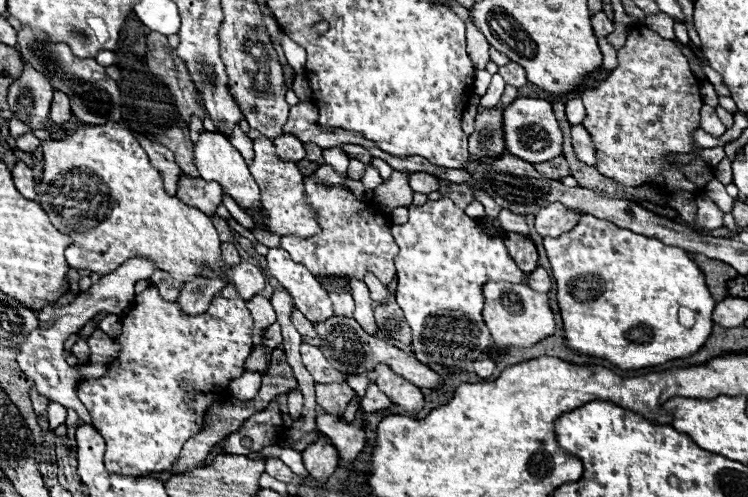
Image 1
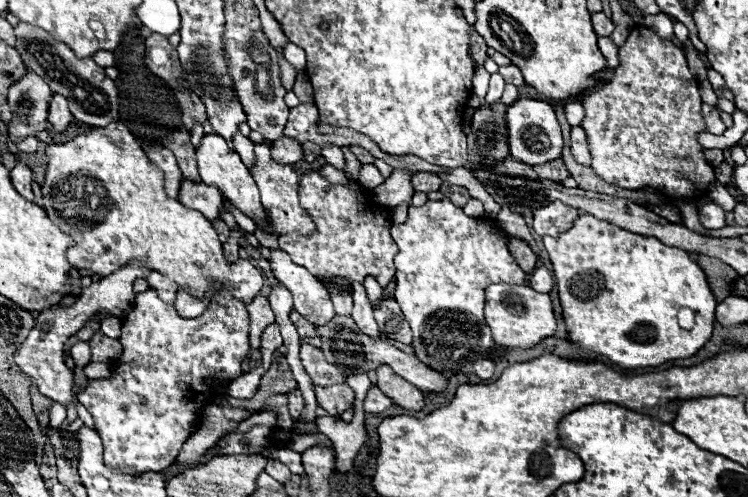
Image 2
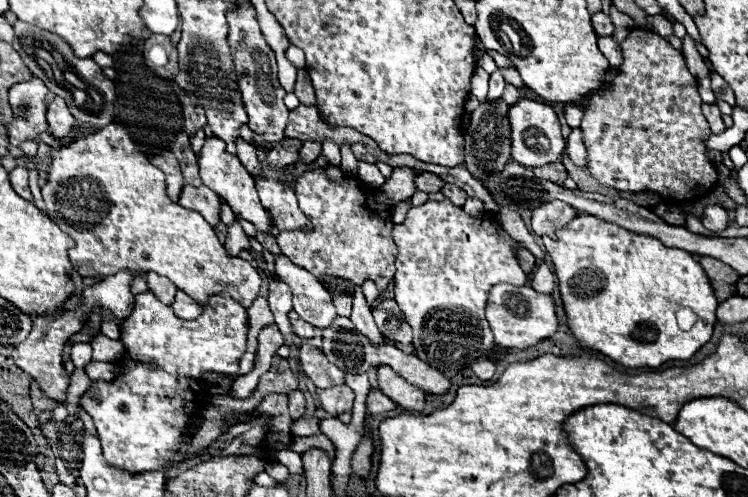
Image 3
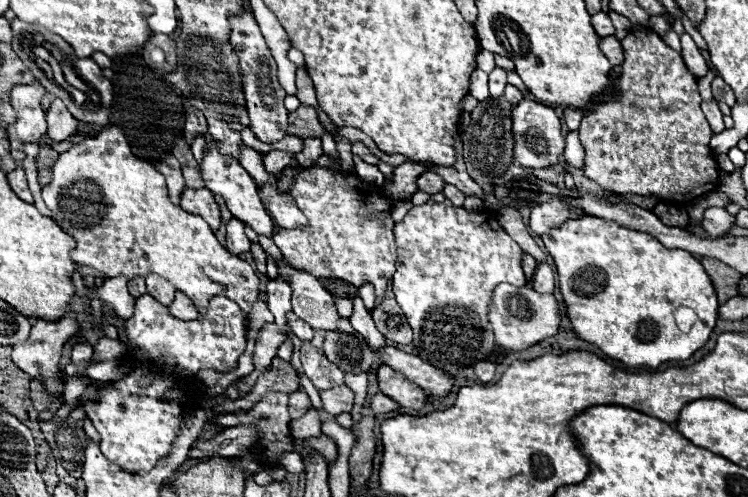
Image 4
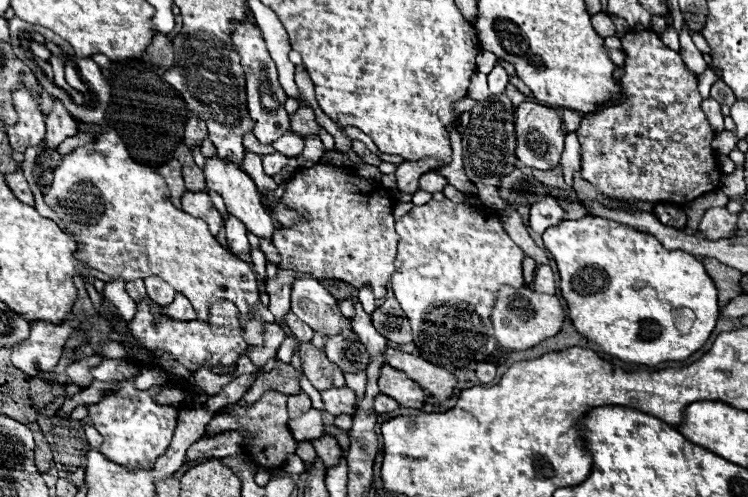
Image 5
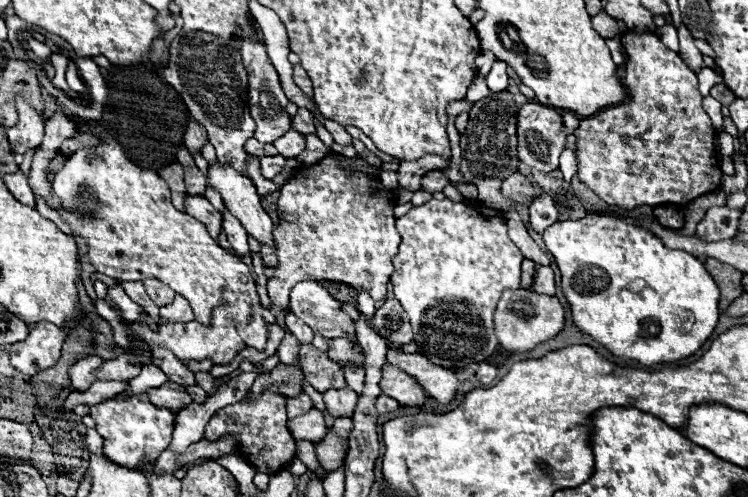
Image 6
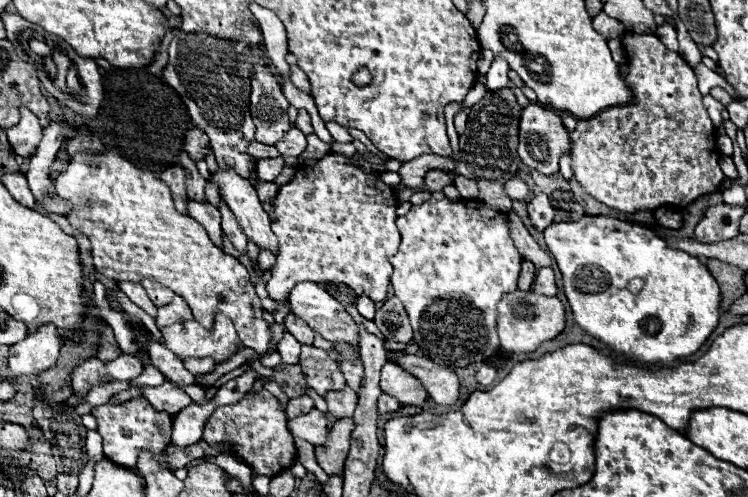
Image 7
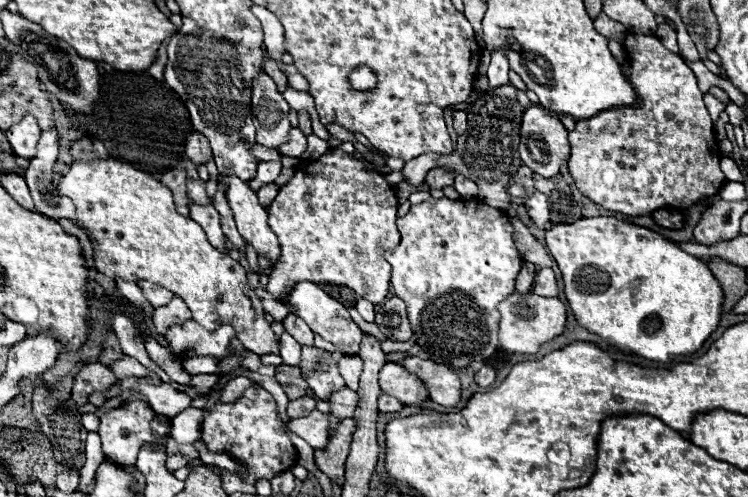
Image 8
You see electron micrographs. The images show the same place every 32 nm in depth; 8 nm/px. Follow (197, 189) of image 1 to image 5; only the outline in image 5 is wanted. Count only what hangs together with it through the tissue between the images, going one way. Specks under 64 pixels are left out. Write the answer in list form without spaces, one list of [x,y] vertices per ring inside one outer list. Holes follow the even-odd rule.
[[[186,192],[182,196],[182,210],[206,220],[212,236],[218,236],[218,230],[222,228],[222,214],[214,208],[206,192]]]

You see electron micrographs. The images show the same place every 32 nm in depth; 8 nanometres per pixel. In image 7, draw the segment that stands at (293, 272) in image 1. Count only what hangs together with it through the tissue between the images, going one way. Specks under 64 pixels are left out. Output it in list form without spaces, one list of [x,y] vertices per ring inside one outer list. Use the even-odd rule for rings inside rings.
[[[298,282],[290,296],[288,296],[288,306],[292,308],[292,314],[302,318],[316,334],[330,342],[346,342],[350,348],[358,348],[358,324],[352,320],[352,316],[346,312],[344,304],[334,300],[324,288],[320,288],[316,282]]]

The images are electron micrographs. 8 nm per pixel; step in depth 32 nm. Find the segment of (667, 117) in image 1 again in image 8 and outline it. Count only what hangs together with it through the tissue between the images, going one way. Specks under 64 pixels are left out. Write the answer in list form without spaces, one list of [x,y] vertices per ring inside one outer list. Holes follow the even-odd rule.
[[[628,34],[624,46],[632,58],[628,80],[638,92],[638,106],[604,110],[592,118],[576,122],[576,128],[568,134],[572,146],[568,162],[570,178],[594,204],[626,216],[638,218],[668,206],[688,210],[690,206],[718,194],[726,182],[726,176],[720,170],[720,152],[712,132],[712,120],[702,102],[696,76],[682,58],[666,50],[656,36]]]

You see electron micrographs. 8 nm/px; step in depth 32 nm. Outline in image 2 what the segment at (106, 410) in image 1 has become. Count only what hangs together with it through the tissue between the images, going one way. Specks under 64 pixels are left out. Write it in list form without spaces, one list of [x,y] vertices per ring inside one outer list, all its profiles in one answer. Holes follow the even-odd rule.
[[[154,290],[136,294],[134,310],[122,320],[120,342],[124,352],[116,360],[112,376],[106,380],[90,380],[78,396],[80,404],[92,414],[96,432],[102,438],[106,466],[132,476],[166,470],[176,460],[182,444],[198,430],[200,412],[212,398],[210,382],[234,380],[240,376],[240,364],[248,352],[248,332],[248,310],[230,290],[216,292],[206,312],[198,318],[180,318],[174,306],[164,304]]]

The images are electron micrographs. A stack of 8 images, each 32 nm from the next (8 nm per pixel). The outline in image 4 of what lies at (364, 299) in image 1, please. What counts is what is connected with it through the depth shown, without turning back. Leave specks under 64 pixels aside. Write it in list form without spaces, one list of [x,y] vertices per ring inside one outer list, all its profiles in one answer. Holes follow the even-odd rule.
[[[360,296],[354,298],[354,314],[350,316],[350,324],[354,326],[356,334],[362,336],[366,340],[366,344],[370,344],[370,348],[378,350],[378,348],[384,348],[386,346],[386,338],[376,330],[374,322],[372,322],[372,316],[364,308]]]

